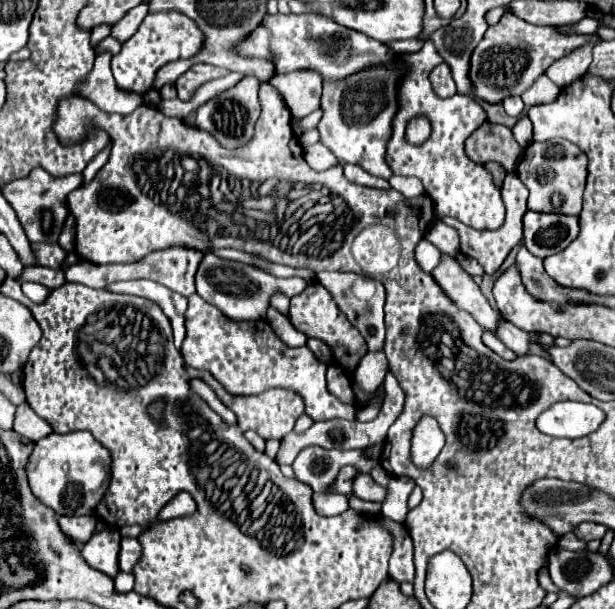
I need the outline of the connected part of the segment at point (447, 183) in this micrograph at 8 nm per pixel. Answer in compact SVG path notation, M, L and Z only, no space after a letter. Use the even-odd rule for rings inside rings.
M425 42L425 46L419 52L405 54L403 58L411 66L411 70L403 76L399 84L401 108L393 120L393 136L387 144L387 164L391 166L393 174L421 178L425 192L433 198L439 216L457 218L475 230L497 230L505 220L501 190L493 182L491 172L483 164L471 162L471 158L467 158L465 154L465 140L483 122L487 122L487 112L479 102L475 102L469 96L455 94L443 100L435 96L427 78L427 72L431 72L433 66L443 62L439 52L435 50L435 44ZM415 116L427 116L431 124L431 136L419 146L405 142L407 124Z

